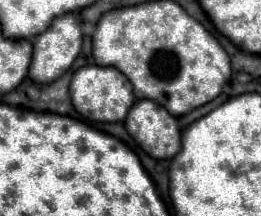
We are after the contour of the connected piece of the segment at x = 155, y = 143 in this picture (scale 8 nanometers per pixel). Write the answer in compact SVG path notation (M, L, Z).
M138 100L124 124L136 144L152 158L172 158L180 150L178 118L152 100Z

